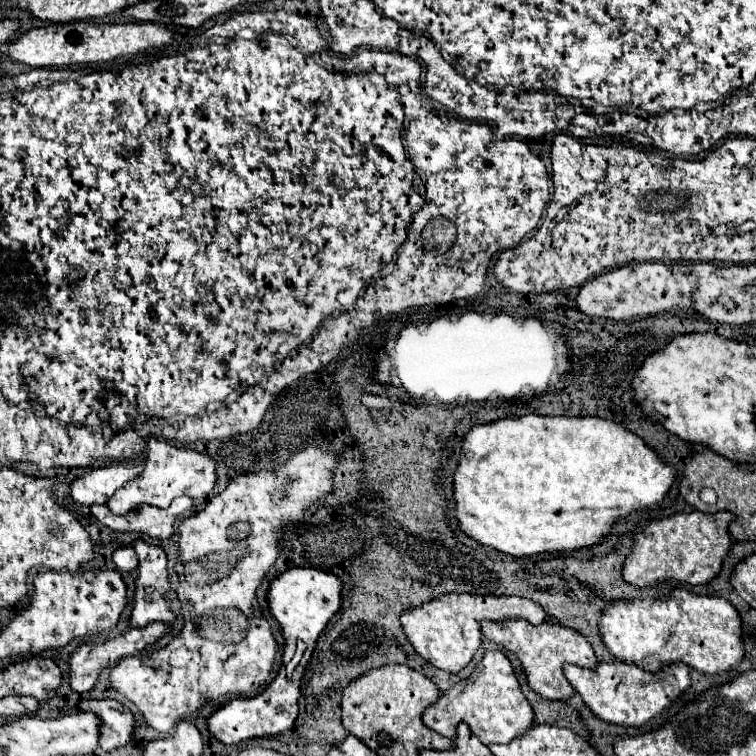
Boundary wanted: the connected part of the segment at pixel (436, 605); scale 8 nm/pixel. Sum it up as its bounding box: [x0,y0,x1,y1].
[401,594,549,672]

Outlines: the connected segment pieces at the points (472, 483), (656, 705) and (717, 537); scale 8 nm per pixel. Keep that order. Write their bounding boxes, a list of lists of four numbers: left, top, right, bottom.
[[455,414,677,556],[563,662,691,728],[623,510,735,588]]

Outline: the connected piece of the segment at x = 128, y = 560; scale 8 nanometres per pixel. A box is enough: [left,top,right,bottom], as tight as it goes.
[113,546,137,572]

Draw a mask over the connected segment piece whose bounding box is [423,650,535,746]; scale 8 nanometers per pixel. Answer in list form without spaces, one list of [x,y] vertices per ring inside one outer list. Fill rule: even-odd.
[[[485,652],[479,666],[467,680],[457,682],[451,690],[441,694],[441,698],[423,712],[423,722],[427,728],[439,732],[441,736],[455,738],[459,722],[467,722],[471,732],[487,746],[507,744],[513,738],[521,738],[529,726],[533,726],[535,712],[521,692],[519,680],[513,672],[509,658],[501,652]]]

